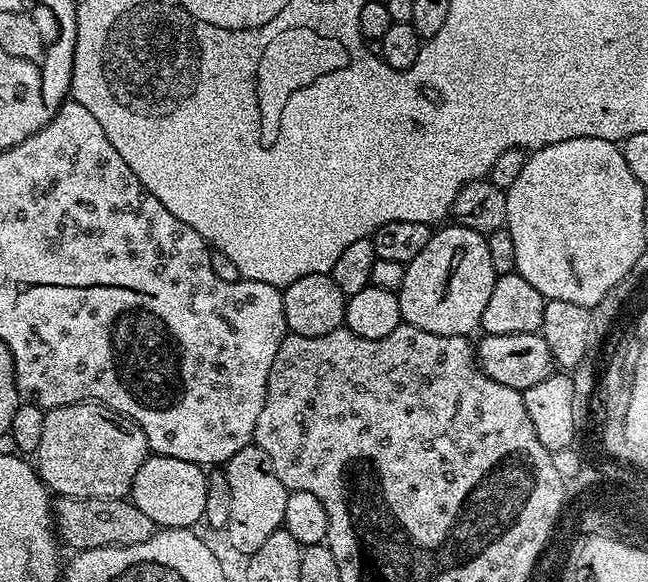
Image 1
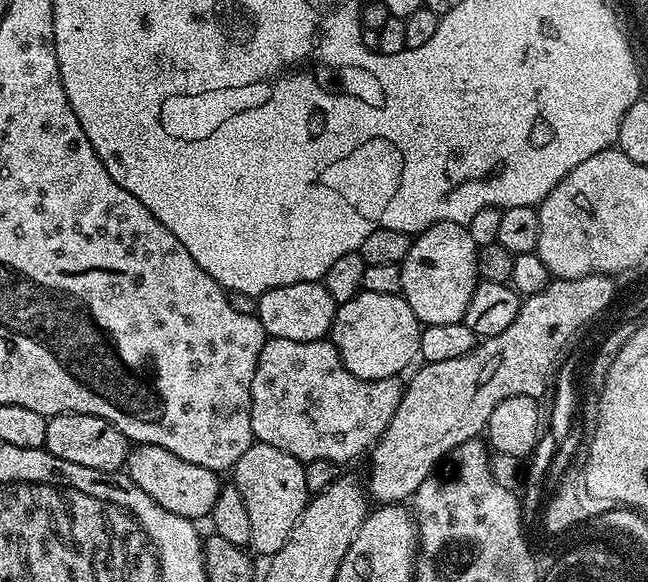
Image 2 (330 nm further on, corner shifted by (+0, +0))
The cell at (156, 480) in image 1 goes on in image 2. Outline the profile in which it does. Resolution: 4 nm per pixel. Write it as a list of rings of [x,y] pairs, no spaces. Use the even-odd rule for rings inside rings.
[[[138,444],[128,449],[126,475],[162,510],[170,510],[170,514],[178,514],[193,522],[211,517],[214,502],[218,502],[218,494],[222,487],[221,477],[206,466],[194,466],[186,462],[186,458],[178,458],[178,454],[170,454],[170,450],[162,450],[162,446]]]

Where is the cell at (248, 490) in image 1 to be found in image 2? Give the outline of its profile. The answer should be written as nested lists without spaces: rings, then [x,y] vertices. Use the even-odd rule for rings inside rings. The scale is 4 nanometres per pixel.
[[[254,442],[246,454],[238,458],[230,476],[231,483],[242,494],[242,502],[246,502],[246,511],[250,513],[251,551],[261,552],[264,558],[271,558],[278,550],[282,550],[282,546],[286,546],[286,538],[290,538],[290,530],[294,530],[294,522],[298,522],[310,499],[304,464],[286,454],[286,450],[278,450],[278,446]]]

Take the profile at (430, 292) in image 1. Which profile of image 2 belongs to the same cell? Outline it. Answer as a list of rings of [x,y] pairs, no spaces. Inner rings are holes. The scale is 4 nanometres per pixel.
[[[449,220],[430,225],[413,239],[406,258],[400,264],[400,291],[421,325],[458,324],[463,321],[480,275],[477,251],[478,245],[474,238],[470,238],[467,227]]]

